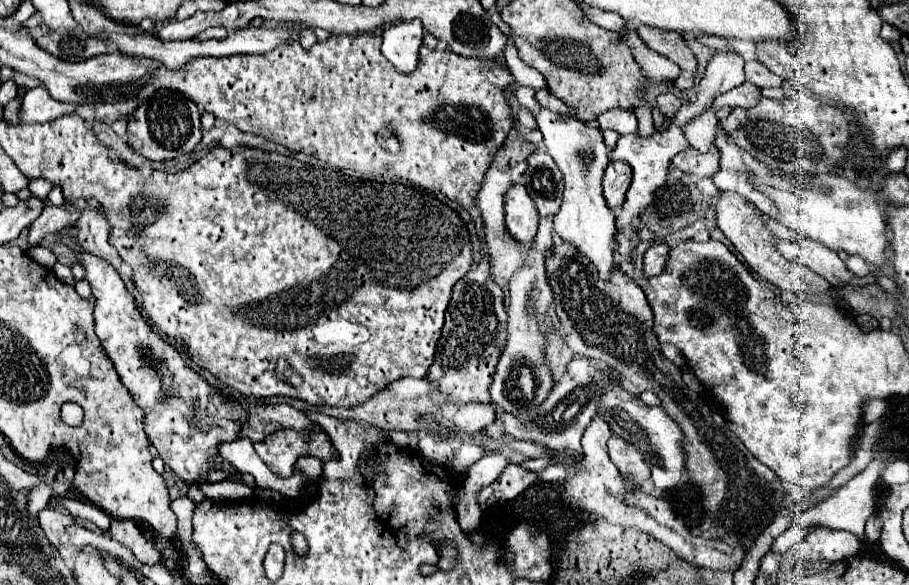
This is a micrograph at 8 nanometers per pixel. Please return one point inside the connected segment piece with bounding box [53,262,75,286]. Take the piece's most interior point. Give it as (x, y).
(62, 272)

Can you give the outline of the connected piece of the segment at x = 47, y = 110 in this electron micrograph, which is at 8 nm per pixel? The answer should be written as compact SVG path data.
M43 86L31 88L23 96L23 104L19 108L19 124L45 124L53 118L61 118L67 114L73 114L77 106L63 104L53 100Z

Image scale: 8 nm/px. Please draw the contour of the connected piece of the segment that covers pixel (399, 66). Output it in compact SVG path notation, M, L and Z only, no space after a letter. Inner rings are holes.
M419 20L397 22L383 30L381 52L399 74L413 74L419 62L421 44L423 44L423 26Z

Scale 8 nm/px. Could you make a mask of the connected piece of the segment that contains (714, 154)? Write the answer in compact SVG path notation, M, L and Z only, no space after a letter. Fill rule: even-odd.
M687 148L673 158L673 166L687 174L711 178L713 172L719 168L719 150L713 148L707 154L699 154L695 148Z

